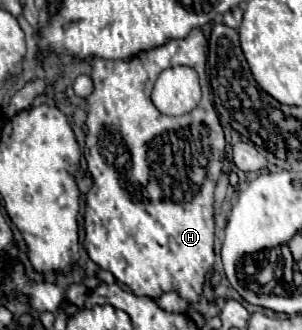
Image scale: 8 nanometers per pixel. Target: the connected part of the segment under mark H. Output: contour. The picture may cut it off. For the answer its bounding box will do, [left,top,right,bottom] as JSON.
[85,28,225,304]

